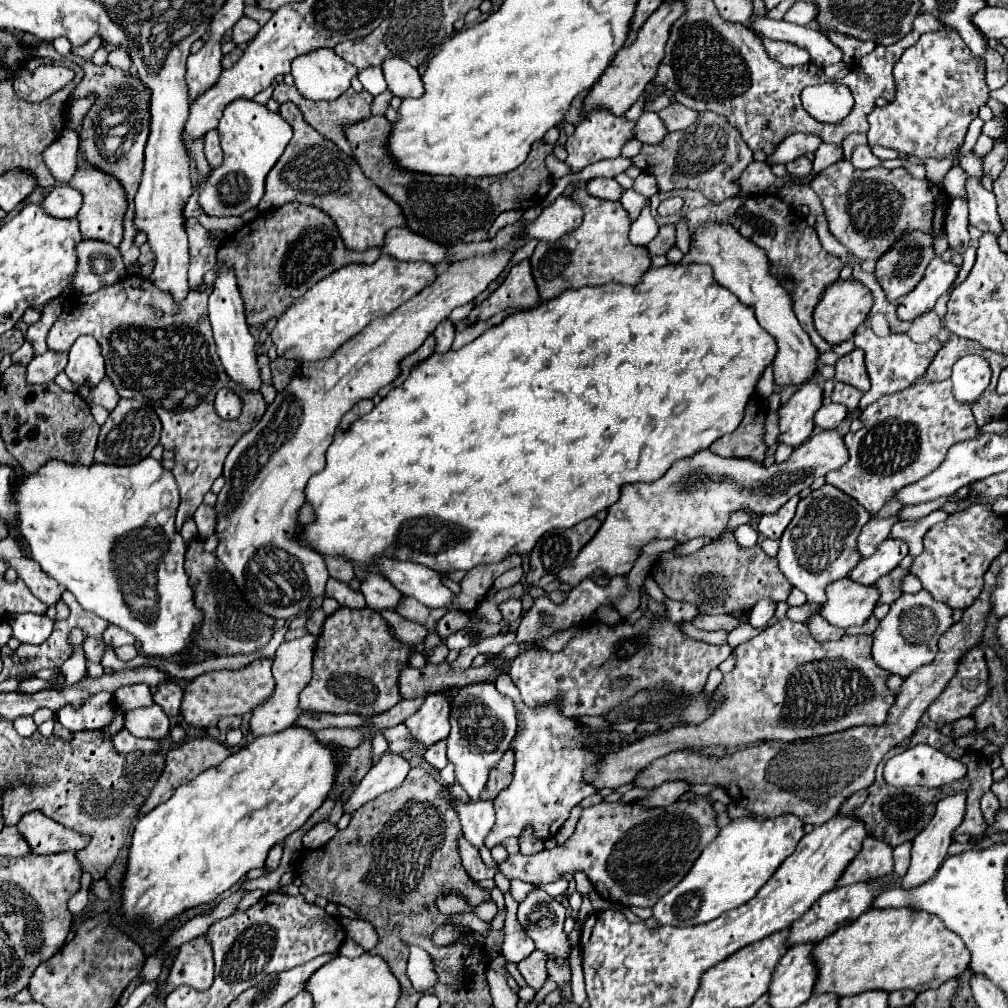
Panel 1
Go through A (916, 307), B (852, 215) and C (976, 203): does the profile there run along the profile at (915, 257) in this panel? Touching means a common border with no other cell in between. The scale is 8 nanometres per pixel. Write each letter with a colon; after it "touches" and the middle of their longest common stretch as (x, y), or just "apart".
A: touches (919, 281)
B: touches (902, 232)
C: apart

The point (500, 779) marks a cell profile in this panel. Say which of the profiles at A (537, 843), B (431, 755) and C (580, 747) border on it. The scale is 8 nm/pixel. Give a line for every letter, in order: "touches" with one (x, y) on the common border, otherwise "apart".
A: apart
B: apart
C: touches (513, 772)

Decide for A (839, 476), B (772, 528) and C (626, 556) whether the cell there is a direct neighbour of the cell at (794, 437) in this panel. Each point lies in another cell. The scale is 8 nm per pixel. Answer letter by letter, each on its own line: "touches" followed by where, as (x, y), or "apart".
A: apart
B: apart
C: touches (804, 442)

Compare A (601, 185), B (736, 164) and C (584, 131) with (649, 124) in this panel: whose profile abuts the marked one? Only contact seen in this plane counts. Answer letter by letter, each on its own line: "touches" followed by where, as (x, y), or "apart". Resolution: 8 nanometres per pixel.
A: apart
B: touches (659, 143)
C: touches (634, 130)

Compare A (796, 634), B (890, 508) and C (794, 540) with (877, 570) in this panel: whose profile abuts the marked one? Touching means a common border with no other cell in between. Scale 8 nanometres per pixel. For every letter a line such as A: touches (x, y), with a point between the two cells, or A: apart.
A: apart
B: apart
C: touches (854, 567)

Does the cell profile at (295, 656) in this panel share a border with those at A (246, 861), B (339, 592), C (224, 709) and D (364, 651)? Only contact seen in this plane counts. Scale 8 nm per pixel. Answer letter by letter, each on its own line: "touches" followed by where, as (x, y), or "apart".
A: touches (274, 733)
B: apart
C: touches (274, 686)
D: touches (310, 678)

